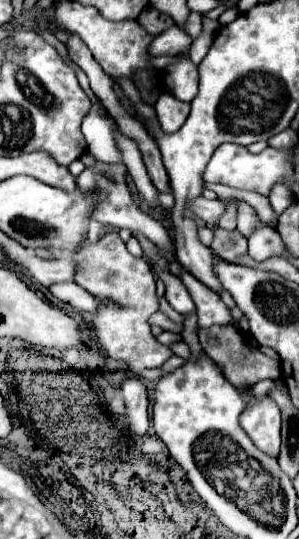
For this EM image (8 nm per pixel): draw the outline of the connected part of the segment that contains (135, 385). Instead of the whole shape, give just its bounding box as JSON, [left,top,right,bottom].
[122,376,148,436]

